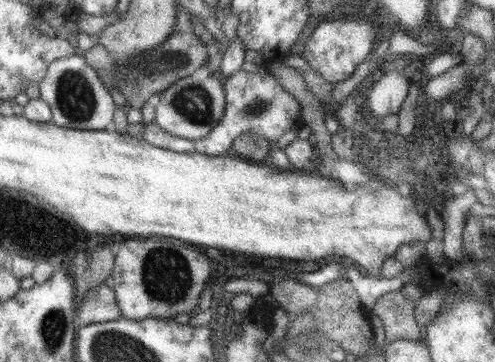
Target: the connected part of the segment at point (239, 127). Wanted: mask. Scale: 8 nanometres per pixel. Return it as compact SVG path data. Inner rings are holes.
M240 69L224 80L223 87L226 106L224 106L220 120L205 137L196 140L180 138L167 133L151 122L145 124L142 139L148 144L177 153L197 152L206 156L219 156L226 155L226 152L231 148L232 141L240 134L259 136L274 147L281 134L289 130L297 131L303 125L303 120L300 118L300 104L288 92L284 92L284 88L270 72L269 75L264 76L261 70L251 73Z

